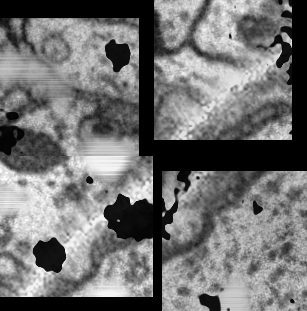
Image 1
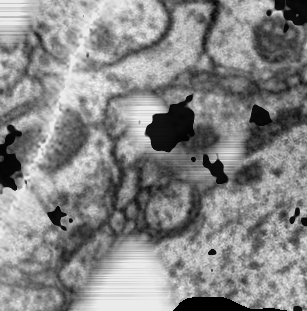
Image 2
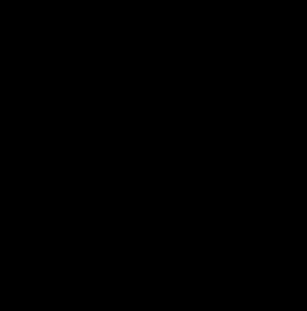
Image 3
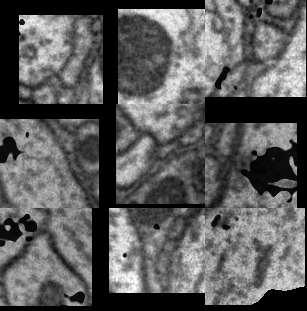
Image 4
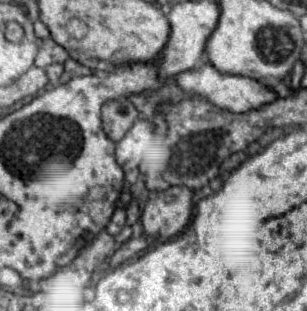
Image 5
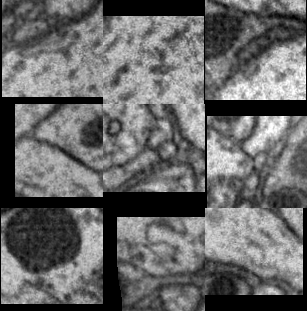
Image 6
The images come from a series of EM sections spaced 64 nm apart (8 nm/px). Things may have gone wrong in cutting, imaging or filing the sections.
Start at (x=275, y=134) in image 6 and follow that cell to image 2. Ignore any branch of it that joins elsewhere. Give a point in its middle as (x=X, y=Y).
(x=128, y=149)

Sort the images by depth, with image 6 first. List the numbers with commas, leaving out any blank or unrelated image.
6, 4, 1, 5, 2

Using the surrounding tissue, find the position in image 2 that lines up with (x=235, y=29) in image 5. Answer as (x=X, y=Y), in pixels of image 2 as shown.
(x=239, y=22)

